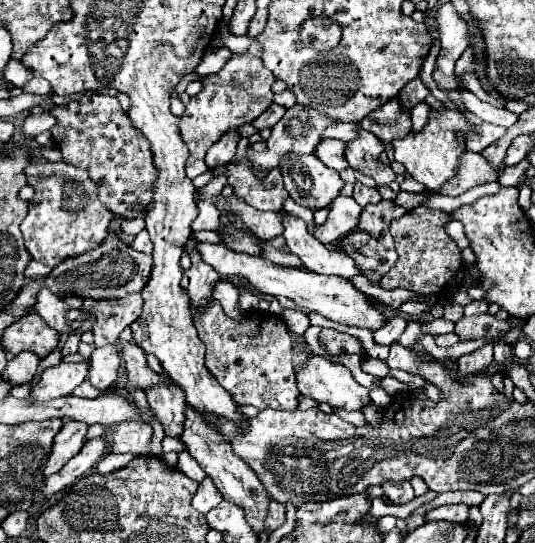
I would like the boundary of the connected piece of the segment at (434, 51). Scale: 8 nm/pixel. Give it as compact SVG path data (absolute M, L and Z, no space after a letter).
M437 39L433 40L433 45L431 46L430 52L426 57L425 63L422 66L420 77L428 89L430 93L443 104L449 104L449 99L443 90L440 90L433 79L432 73L435 67L436 58L440 52L440 42Z

